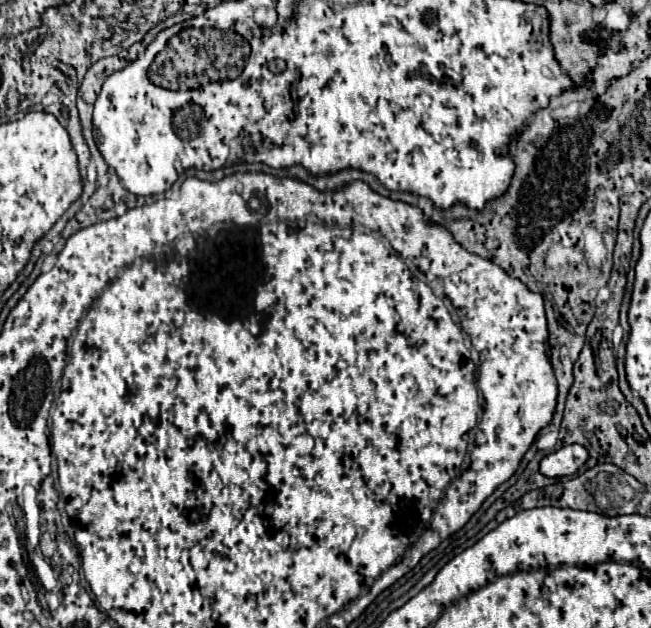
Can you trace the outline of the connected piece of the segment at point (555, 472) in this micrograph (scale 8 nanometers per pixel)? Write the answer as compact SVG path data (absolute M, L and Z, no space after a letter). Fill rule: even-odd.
M581 444L563 446L551 454L547 454L541 460L541 474L553 478L553 476L571 476L575 474L589 458L589 452Z

